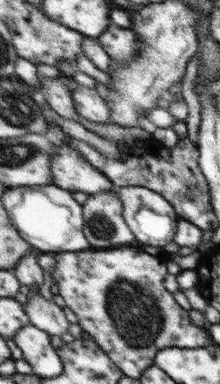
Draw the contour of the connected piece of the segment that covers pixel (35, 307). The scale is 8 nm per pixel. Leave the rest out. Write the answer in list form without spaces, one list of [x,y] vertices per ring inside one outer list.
[[[29,290],[28,301],[23,305],[29,321],[49,335],[63,335],[69,329],[62,307],[53,299],[46,299],[38,291]]]

